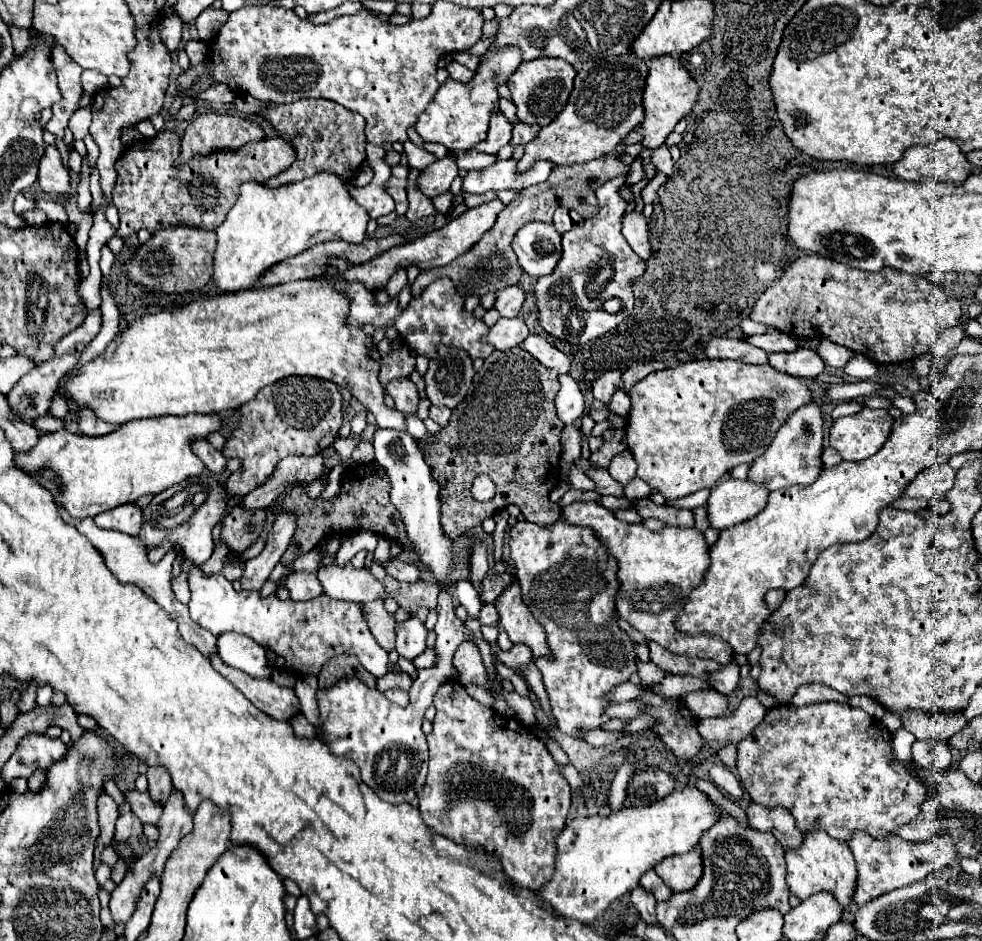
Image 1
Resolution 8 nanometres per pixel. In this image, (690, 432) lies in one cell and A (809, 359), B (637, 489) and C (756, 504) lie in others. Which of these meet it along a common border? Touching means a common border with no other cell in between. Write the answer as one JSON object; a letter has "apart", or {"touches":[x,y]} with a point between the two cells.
{"A":{"touches":[784,372]},"B":{"touches":[645,482]},"C":{"touches":[719,482]}}

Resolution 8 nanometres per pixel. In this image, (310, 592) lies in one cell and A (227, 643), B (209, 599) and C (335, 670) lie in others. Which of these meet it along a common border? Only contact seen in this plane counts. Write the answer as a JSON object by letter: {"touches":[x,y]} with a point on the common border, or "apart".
{"A":"apart","B":{"touches":[306,600]},"C":"apart"}

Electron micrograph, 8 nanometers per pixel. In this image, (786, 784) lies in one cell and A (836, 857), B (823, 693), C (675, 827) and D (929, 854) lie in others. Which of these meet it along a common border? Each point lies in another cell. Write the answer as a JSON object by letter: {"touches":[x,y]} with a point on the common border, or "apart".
{"A":{"touches":[828,834]},"B":{"touches":[818,702]},"C":"apart","D":{"touches":[870,835]}}

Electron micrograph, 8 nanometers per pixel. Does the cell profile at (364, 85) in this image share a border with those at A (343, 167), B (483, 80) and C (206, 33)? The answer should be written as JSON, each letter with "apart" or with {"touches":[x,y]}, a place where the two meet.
{"A":{"touches":[337,103]},"B":{"touches":[427,105]},"C":{"touches":[219,28]}}

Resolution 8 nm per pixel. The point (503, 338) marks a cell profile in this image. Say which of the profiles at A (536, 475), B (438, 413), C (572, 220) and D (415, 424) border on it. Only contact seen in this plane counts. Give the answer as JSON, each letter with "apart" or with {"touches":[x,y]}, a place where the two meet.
{"A":{"touches":[506,349]},"B":"apart","C":"apart","D":"apart"}

